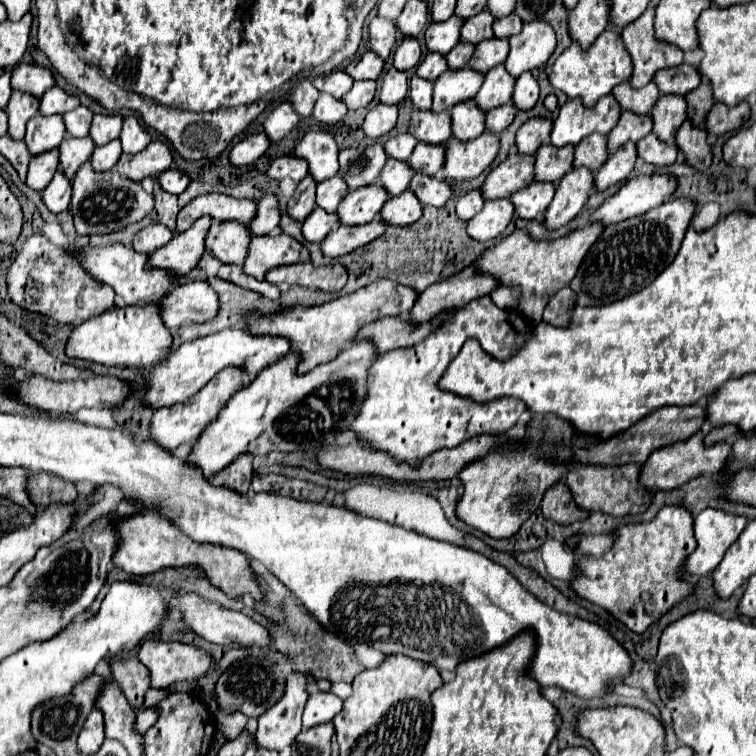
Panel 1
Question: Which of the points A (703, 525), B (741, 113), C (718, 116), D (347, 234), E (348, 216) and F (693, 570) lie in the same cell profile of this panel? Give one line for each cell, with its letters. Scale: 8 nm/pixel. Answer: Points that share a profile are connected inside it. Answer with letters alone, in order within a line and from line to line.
A F
B C
D
E

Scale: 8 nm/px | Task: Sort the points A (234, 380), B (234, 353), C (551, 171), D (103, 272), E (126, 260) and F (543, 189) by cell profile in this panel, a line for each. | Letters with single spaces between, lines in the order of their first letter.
A
B
C
D E
F

